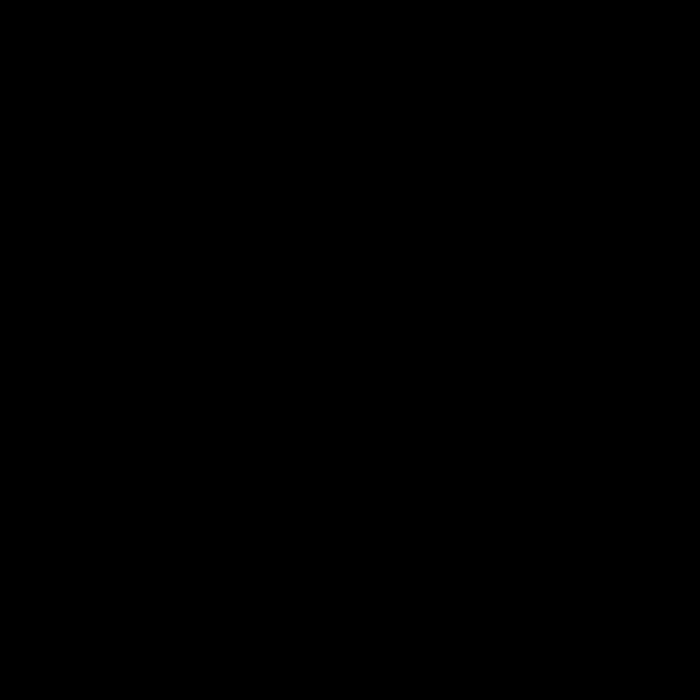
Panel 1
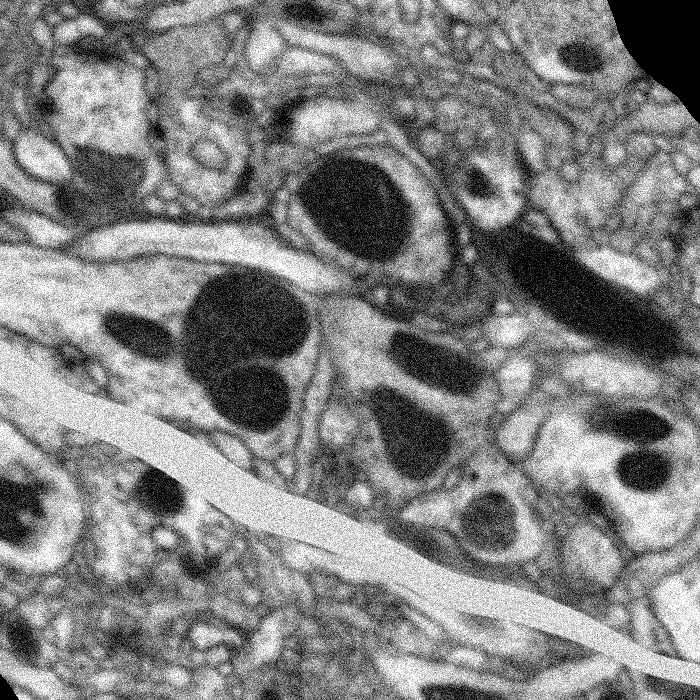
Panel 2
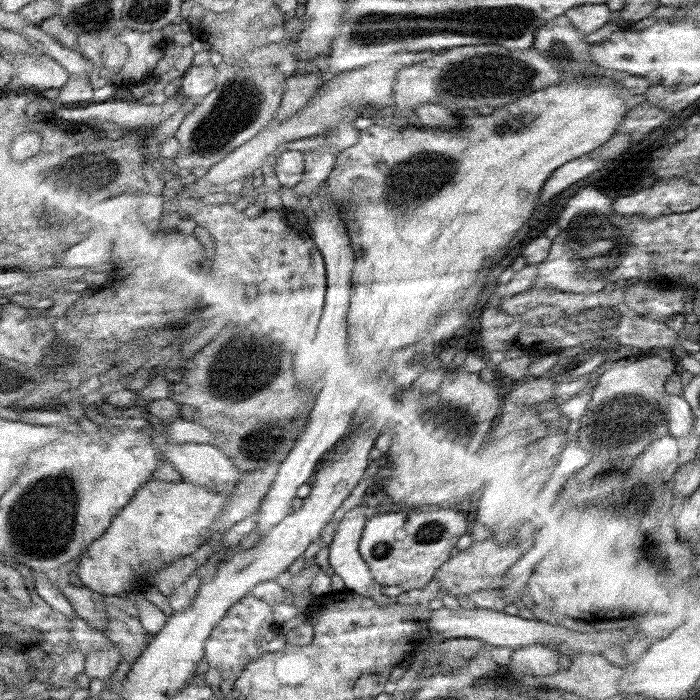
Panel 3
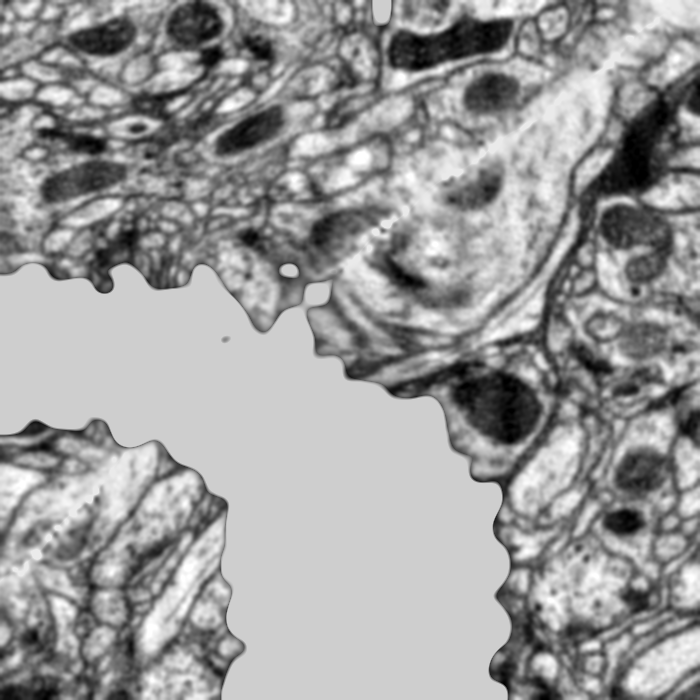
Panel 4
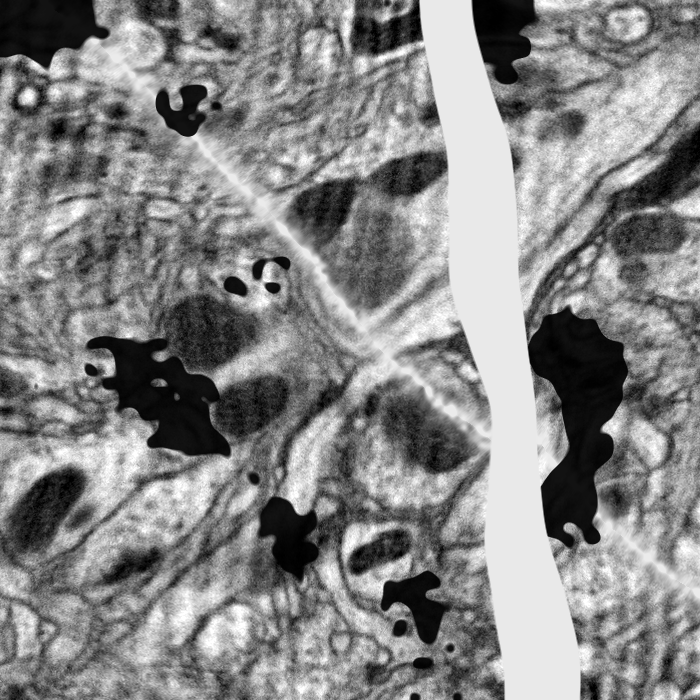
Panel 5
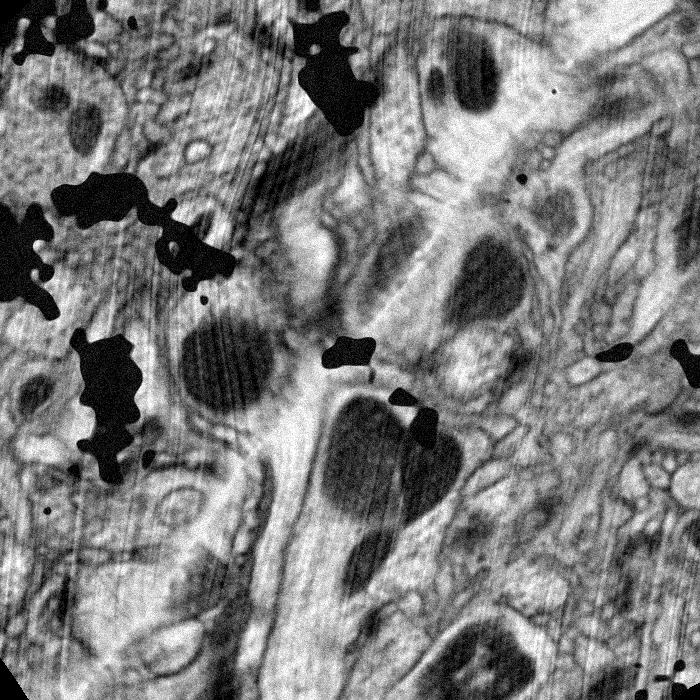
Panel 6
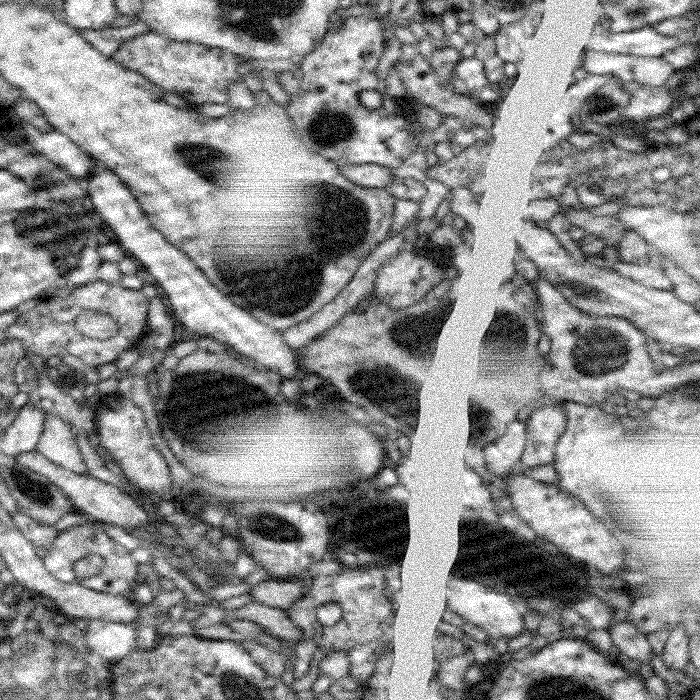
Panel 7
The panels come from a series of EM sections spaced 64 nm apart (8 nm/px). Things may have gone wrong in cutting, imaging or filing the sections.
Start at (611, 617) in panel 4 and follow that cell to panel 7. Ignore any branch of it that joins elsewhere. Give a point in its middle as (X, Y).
(75, 540)

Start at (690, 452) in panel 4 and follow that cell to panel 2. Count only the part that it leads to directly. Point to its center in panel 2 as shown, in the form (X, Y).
(264, 45)

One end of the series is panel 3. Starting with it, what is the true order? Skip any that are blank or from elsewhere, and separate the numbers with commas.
3, 4, 5, 6, 7, 2

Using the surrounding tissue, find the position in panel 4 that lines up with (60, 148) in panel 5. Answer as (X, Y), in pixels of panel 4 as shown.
(79, 161)

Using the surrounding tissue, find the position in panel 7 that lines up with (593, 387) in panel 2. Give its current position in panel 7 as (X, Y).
(561, 501)

